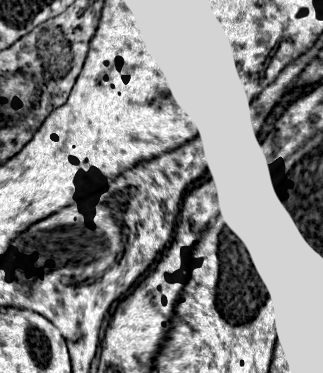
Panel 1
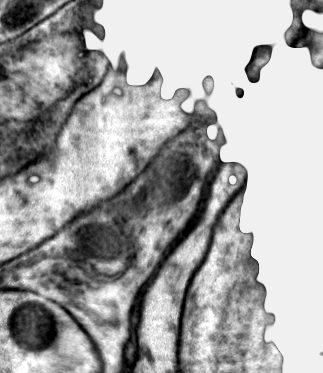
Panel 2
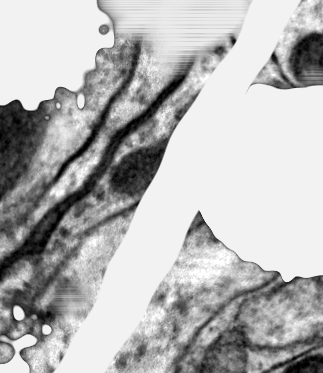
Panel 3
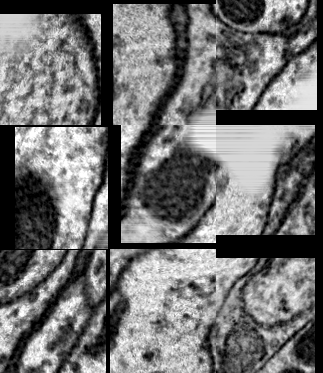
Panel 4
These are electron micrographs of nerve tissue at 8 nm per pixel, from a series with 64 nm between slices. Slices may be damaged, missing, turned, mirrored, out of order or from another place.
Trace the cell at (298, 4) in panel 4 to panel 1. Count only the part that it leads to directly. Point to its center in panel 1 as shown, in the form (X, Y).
(37, 356)

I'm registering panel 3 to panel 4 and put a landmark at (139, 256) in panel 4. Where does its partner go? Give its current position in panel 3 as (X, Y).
(99, 229)

